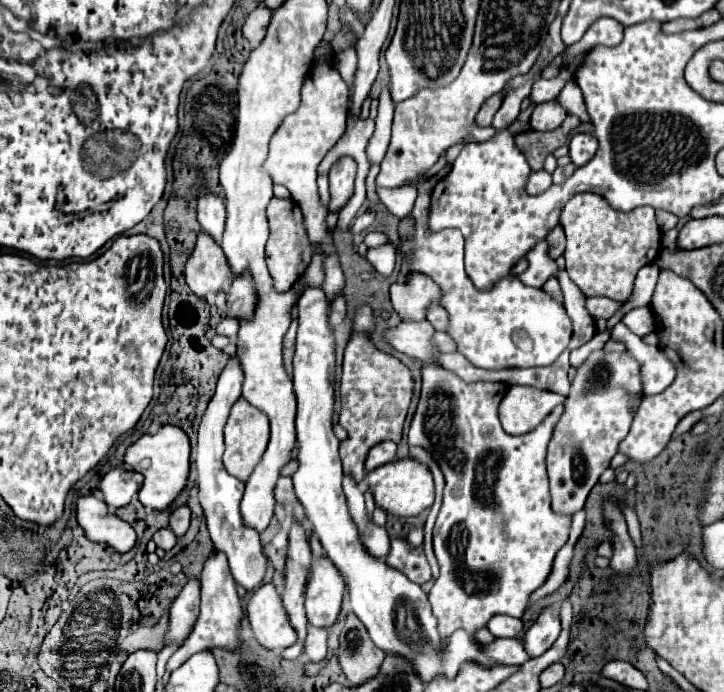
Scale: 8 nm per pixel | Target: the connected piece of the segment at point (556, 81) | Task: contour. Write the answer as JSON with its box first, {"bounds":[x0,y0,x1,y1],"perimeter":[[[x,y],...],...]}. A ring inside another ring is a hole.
{"bounds":[532,69,572,103],"perimeter":[[[560,69],[560,73],[554,79],[538,79],[532,87],[532,99],[536,103],[552,101],[558,97],[558,93],[564,89],[564,85],[572,79],[572,73],[568,69]]]}

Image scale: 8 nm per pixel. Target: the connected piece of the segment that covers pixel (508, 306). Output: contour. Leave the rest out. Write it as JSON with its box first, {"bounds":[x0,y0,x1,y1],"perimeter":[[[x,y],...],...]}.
{"bounds":[398,177,572,371],"perimeter":[[[432,177],[418,189],[414,209],[408,213],[408,217],[414,219],[414,233],[400,237],[398,249],[402,261],[408,259],[410,273],[424,273],[440,287],[440,305],[448,311],[450,319],[446,333],[454,339],[458,353],[462,353],[474,367],[496,371],[552,365],[552,361],[568,347],[572,335],[566,309],[544,289],[526,287],[514,275],[502,277],[492,289],[476,289],[464,271],[462,233],[458,233],[458,229],[444,229],[436,233],[428,229],[430,197],[436,183],[438,177]]]}

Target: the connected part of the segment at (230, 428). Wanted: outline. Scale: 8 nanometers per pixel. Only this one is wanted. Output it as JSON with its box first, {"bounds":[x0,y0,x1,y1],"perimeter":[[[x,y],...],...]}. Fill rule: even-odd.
{"bounds":[222,399,270,481],"perimeter":[[[238,399],[232,409],[230,409],[230,417],[228,423],[224,427],[224,443],[226,443],[226,451],[222,457],[222,463],[226,467],[226,471],[234,477],[238,477],[240,481],[246,481],[250,477],[250,473],[254,471],[254,467],[258,465],[262,453],[266,451],[268,445],[268,437],[270,437],[270,429],[268,429],[268,417],[266,413],[262,413],[260,409],[252,407],[246,399]]]}

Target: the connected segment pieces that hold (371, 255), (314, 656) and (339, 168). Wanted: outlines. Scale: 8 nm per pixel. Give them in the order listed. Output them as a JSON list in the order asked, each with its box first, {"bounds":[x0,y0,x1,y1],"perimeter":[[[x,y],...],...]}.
[{"bounds":[366,243,396,277],"perimeter":[[[386,243],[386,245],[380,245],[380,247],[370,248],[366,254],[376,271],[384,277],[388,277],[392,271],[394,271],[394,263],[396,263],[396,247]]]},{"bounds":[304,625,328,661],"perimeter":[[[310,625],[308,637],[304,641],[304,655],[310,661],[322,661],[326,657],[326,641],[328,641],[328,629]]]},{"bounds":[330,157,356,213],"perimeter":[[[340,157],[330,169],[330,213],[340,213],[342,207],[354,195],[354,177],[356,161],[352,157]]]}]

